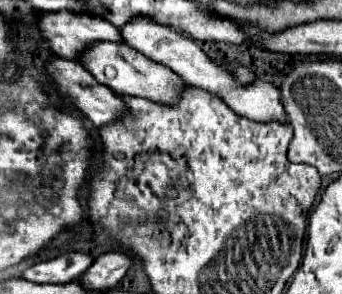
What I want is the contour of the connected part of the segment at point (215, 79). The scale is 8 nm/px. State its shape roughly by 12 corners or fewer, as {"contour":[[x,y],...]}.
{"contour":[[138,16],[122,44],[218,94],[240,116],[286,122],[276,86],[240,86],[192,38]]}

